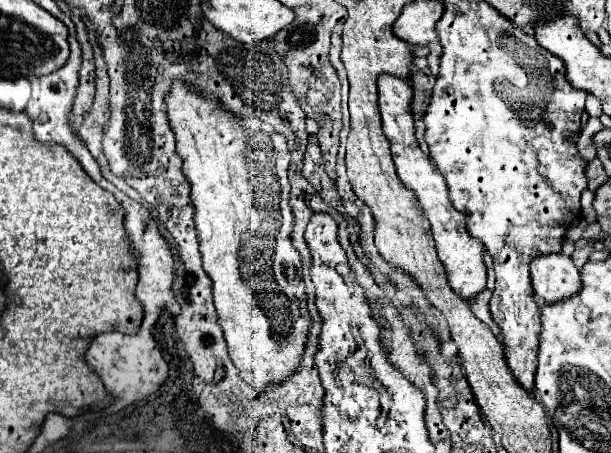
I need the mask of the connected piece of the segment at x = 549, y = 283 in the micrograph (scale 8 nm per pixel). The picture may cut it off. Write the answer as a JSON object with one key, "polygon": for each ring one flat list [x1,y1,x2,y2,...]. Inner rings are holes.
{"polygon":[[562,253,536,257,530,263,530,279,534,293,546,303,570,297,580,289,580,273,572,259]]}

